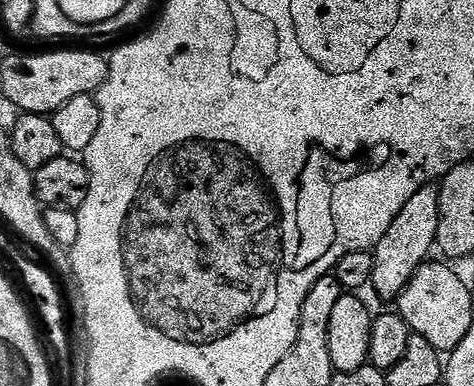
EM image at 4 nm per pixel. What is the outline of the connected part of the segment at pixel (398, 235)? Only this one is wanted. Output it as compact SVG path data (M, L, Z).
M432 185L413 193L401 213L389 225L385 237L376 245L373 252L373 277L370 290L375 290L381 298L389 301L398 300L399 294L406 289L409 281L417 273L417 269L432 258L431 250L436 250L437 229L439 228L439 188Z

